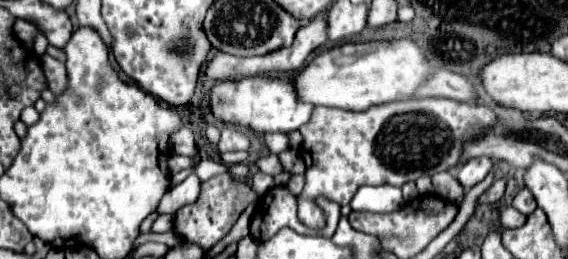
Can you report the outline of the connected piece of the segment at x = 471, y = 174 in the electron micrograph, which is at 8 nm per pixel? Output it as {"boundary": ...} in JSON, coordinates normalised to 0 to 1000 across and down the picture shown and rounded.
{"boundary":[[[845,602],[845,610],[827,610],[820,618],[806,656],[803,656],[803,687],[813,710],[813,726],[824,741],[835,710],[849,703],[859,664],[870,649],[870,618]]]}

